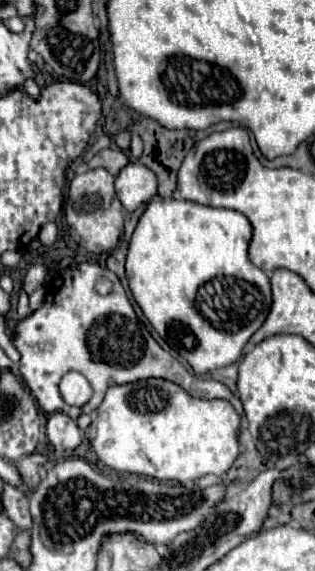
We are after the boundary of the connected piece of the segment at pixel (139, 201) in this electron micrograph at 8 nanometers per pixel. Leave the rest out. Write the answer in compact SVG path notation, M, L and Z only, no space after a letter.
M129 163L115 179L115 193L125 211L133 213L157 193L157 179L139 163Z

